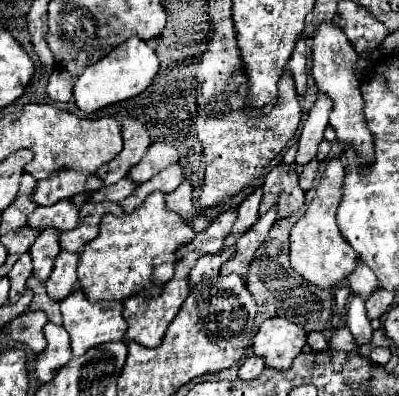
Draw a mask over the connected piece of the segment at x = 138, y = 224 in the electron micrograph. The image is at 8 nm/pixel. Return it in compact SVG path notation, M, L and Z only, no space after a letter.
M160 191L150 193L130 215L102 217L98 229L98 237L80 251L78 263L78 283L90 303L102 299L124 301L136 293L152 297L152 291L172 279L176 249L188 245L196 235L180 215L166 209L164 195Z

